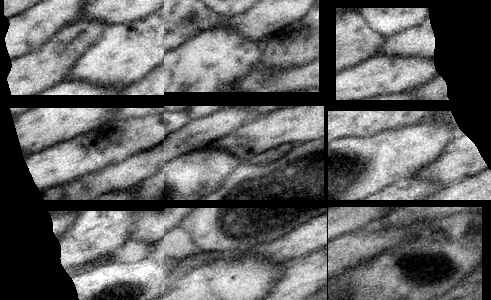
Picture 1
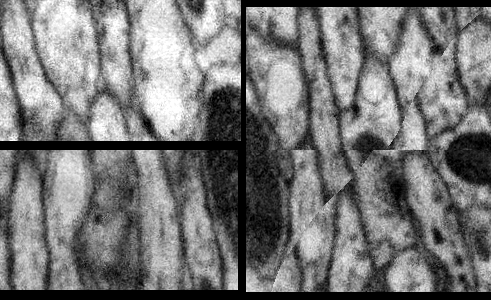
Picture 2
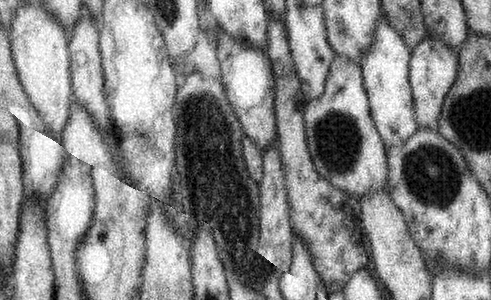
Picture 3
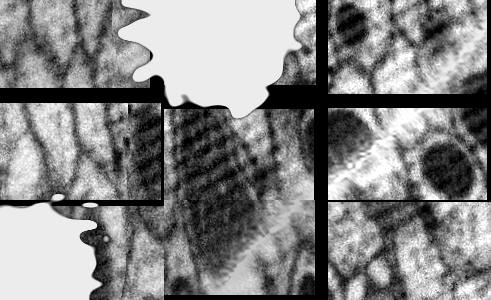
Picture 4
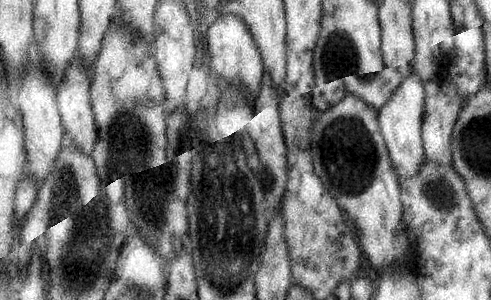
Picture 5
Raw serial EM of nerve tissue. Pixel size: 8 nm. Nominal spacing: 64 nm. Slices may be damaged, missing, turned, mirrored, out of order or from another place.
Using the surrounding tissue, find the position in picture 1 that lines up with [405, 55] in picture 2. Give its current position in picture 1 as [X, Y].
[131, 59]

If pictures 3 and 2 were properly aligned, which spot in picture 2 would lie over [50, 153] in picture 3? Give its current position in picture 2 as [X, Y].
[49, 136]

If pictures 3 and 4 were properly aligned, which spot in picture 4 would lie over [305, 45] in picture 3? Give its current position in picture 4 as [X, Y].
[303, 25]

